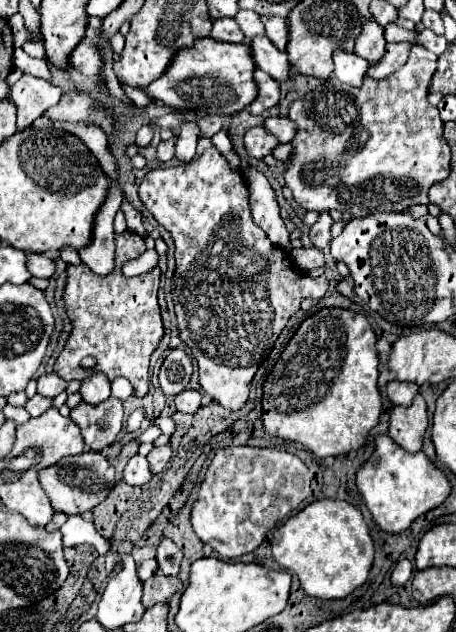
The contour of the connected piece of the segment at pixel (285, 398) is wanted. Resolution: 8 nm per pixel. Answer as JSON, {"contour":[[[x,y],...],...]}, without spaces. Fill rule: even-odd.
{"contour":[[[321,308],[307,316],[287,342],[273,370],[263,384],[263,424],[265,432],[283,440],[307,446],[317,458],[347,454],[367,442],[367,432],[379,422],[381,394],[377,388],[379,358],[375,332],[367,318],[347,308]]]}

